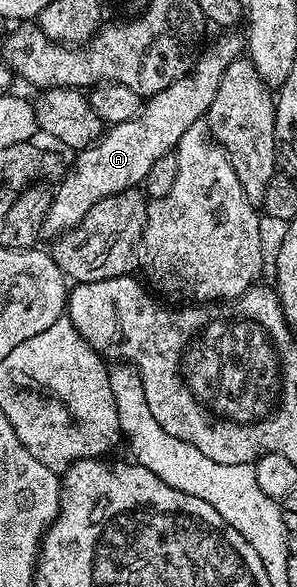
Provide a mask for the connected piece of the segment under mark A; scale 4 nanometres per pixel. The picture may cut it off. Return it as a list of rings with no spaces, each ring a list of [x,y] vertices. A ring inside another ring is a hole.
[[[237,32],[218,34],[221,35],[209,47],[206,45],[196,55],[193,69],[186,77],[175,80],[175,84],[163,88],[163,92],[148,95],[135,116],[112,123],[96,142],[76,151],[73,167],[53,190],[51,208],[47,208],[47,216],[43,220],[42,239],[56,240],[66,230],[75,228],[79,220],[83,220],[83,216],[99,204],[99,200],[140,187],[155,160],[174,153],[179,140],[183,140],[183,132],[208,115],[211,103],[215,101],[215,92],[219,92],[223,72],[227,72],[230,64],[243,54],[242,35],[240,38]]]

